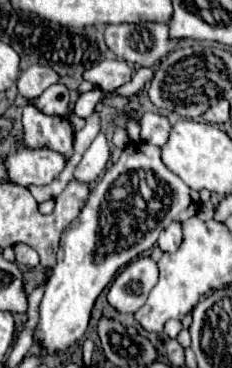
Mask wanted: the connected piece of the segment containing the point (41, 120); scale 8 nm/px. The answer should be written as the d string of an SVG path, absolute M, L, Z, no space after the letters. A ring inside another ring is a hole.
M31 103L23 109L23 145L27 149L47 147L61 153L65 159L73 155L73 141L75 133L71 121L67 117L49 117L37 111Z

